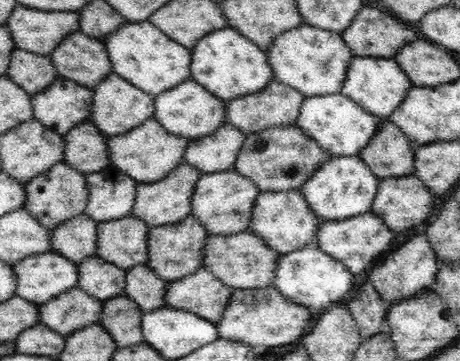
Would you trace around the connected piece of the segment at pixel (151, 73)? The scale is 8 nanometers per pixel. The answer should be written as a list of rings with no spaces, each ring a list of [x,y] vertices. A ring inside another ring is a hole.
[[[147,19],[124,22],[118,31],[101,40],[108,52],[114,74],[154,97],[170,91],[180,83],[192,80],[192,51],[169,39],[169,36]]]

